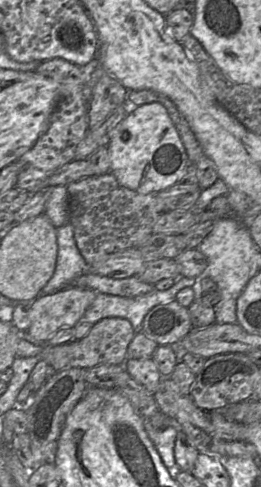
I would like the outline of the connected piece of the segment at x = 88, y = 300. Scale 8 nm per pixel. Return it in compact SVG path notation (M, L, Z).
M67 287L32 302L27 332L39 342L48 342L64 327L73 327L91 306L96 292L89 288Z

